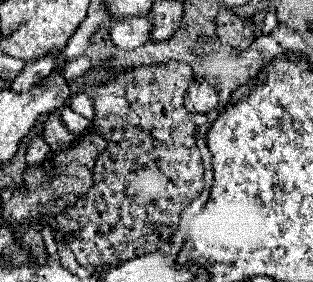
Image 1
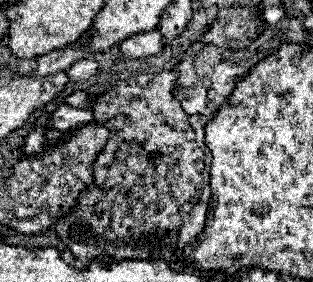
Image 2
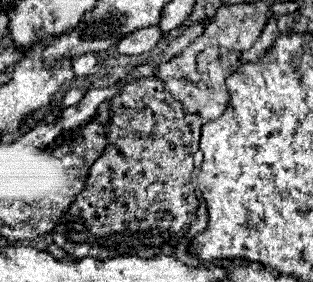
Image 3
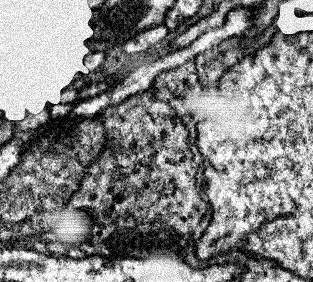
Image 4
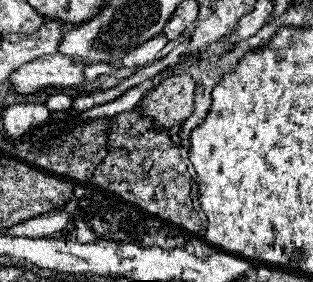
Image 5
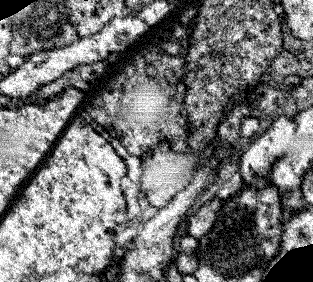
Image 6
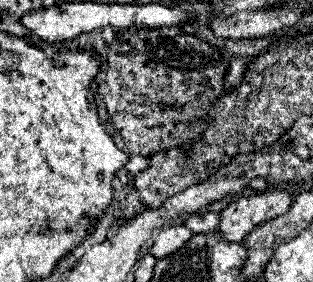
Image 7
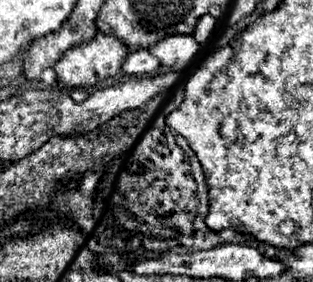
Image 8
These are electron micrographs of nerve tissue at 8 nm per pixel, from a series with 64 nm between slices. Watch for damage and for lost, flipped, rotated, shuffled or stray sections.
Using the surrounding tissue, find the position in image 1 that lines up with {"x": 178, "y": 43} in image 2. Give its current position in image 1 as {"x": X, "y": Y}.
{"x": 176, "y": 37}

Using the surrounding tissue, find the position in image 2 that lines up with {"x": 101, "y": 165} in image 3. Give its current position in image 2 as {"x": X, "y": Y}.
{"x": 103, "y": 158}

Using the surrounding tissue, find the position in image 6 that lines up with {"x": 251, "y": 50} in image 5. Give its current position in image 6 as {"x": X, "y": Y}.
{"x": 109, "y": 259}

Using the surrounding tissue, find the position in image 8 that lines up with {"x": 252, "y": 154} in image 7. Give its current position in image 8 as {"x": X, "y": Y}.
{"x": 77, "y": 126}

